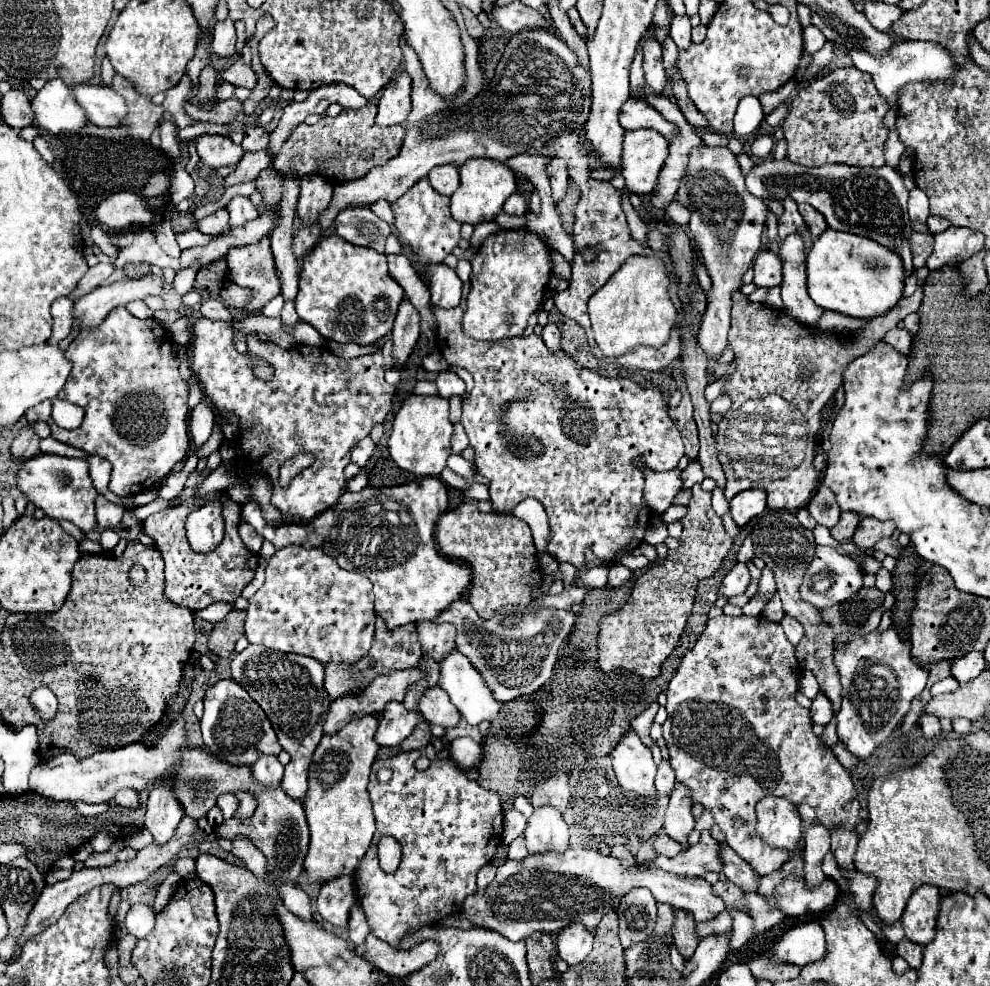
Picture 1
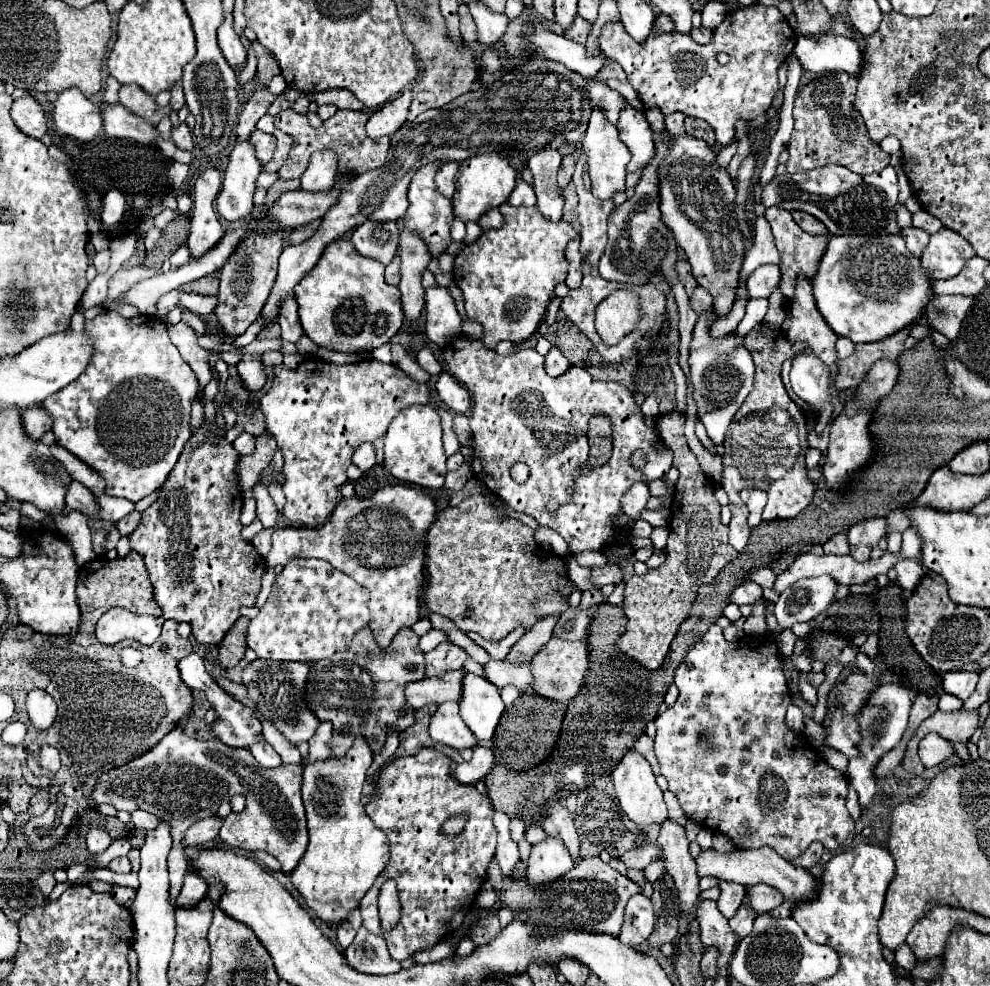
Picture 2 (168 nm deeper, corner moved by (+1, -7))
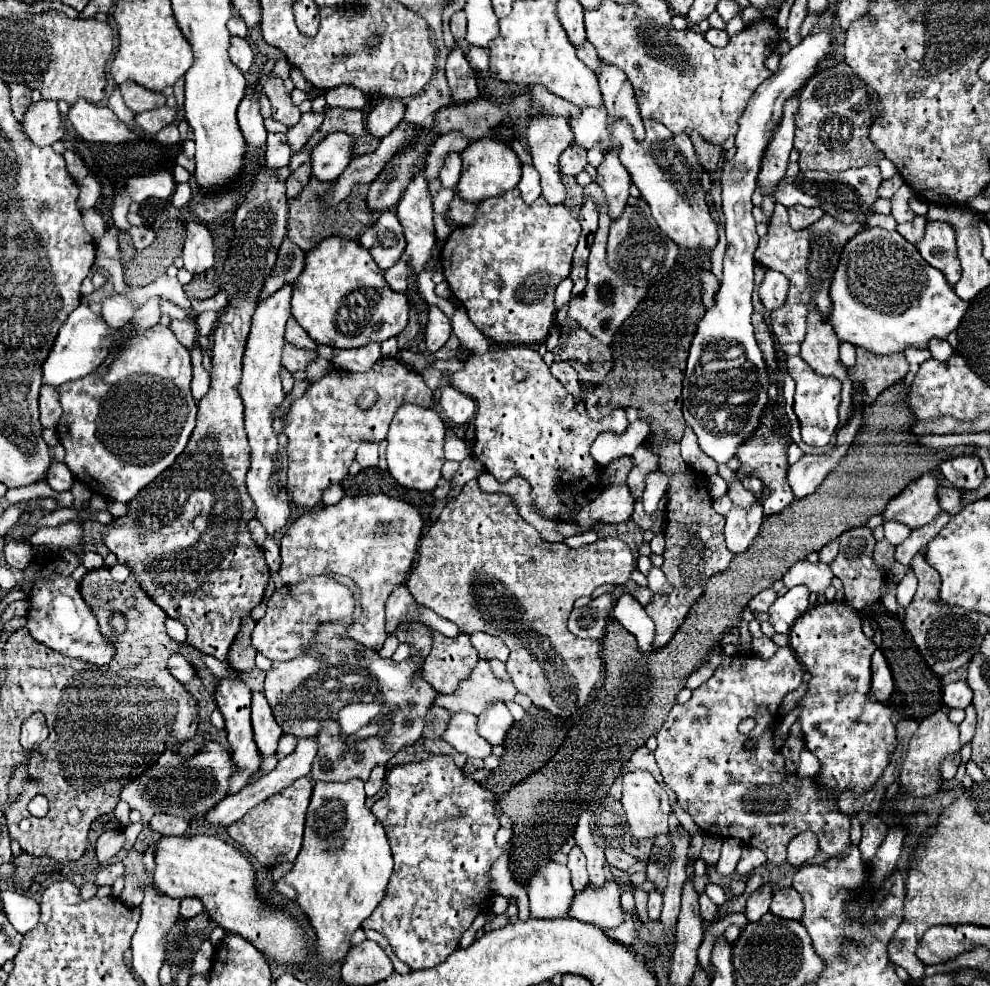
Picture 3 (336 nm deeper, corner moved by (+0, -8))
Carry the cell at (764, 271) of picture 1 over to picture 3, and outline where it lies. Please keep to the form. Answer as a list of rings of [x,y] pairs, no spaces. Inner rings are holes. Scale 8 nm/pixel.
[[[766,269],[764,279],[760,283],[760,289],[758,289],[764,307],[768,311],[774,311],[776,307],[780,307],[786,299],[786,291],[788,291],[788,279],[778,271]]]

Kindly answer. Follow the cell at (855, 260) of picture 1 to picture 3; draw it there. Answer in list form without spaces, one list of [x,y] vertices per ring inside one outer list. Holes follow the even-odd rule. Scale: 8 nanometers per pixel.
[[[864,227],[844,245],[832,277],[830,301],[832,311],[828,321],[838,339],[864,347],[876,355],[892,355],[904,351],[908,345],[926,347],[932,337],[946,339],[946,335],[958,327],[968,309],[968,303],[958,299],[946,277],[938,269],[930,267],[912,243],[908,243],[898,231],[886,231],[880,227]]]

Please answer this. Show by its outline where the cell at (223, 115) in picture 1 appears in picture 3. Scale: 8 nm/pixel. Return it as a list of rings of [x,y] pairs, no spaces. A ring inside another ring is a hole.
[[[126,81],[120,85],[120,91],[124,95],[124,103],[134,111],[134,113],[142,113],[142,111],[150,111],[156,107],[164,107],[164,95],[162,93],[154,93],[146,87],[140,87],[134,81]]]

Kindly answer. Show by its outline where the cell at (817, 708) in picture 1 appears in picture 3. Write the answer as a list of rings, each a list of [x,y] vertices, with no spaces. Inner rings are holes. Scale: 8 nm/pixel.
[[[874,651],[872,655],[872,683],[870,683],[870,697],[874,701],[888,701],[890,693],[894,691],[892,673],[888,669],[888,663],[882,655],[882,651]]]

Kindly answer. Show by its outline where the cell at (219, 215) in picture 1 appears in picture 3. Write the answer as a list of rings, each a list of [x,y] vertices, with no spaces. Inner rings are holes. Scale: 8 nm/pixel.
[[[188,223],[186,225],[186,241],[184,241],[184,269],[190,273],[204,273],[214,267],[216,249],[210,231],[202,223]]]

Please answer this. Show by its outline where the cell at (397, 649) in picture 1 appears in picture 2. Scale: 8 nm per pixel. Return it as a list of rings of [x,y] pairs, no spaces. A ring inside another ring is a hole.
[[[365,626],[353,636],[349,650],[333,658],[311,662],[305,702],[319,720],[329,720],[333,724],[331,756],[343,758],[357,734],[361,734],[371,752],[377,754],[381,742],[385,742],[387,730],[397,726],[397,730],[405,732],[415,722],[415,710],[405,702],[405,686],[421,678],[425,678],[425,660],[419,650],[419,636],[411,628],[399,630],[391,646],[383,650],[375,644],[371,630]]]

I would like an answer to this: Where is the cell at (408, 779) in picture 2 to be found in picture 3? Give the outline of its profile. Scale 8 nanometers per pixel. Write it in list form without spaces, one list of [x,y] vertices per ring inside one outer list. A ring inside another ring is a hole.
[[[432,755],[420,763],[396,765],[386,773],[386,781],[390,789],[372,805],[372,813],[386,829],[394,855],[394,873],[388,881],[384,899],[372,915],[364,919],[362,927],[382,933],[396,957],[408,963],[410,969],[428,969],[436,967],[458,949],[462,933],[472,925],[474,917],[488,907],[488,871],[502,853],[494,843],[494,835],[500,827],[494,795],[482,789],[474,779],[464,777],[448,755]],[[458,811],[466,811],[466,817],[458,817]]]

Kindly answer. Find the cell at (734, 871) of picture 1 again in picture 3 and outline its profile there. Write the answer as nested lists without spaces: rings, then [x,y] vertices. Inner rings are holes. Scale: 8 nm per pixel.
[[[792,887],[776,889],[774,895],[772,895],[770,913],[776,915],[776,917],[798,921],[802,917],[802,899],[800,899],[798,891],[794,891]]]

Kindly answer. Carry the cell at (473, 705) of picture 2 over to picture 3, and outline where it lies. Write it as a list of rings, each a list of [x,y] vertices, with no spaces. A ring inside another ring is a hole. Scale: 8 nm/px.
[[[494,701],[480,717],[478,717],[478,735],[484,737],[490,745],[502,745],[506,731],[514,723],[510,711],[504,703]]]

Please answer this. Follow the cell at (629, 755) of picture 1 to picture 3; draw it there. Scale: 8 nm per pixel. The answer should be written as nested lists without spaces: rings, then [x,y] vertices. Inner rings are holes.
[[[642,769],[622,773],[622,805],[634,837],[646,839],[668,831],[670,803],[664,787]]]

